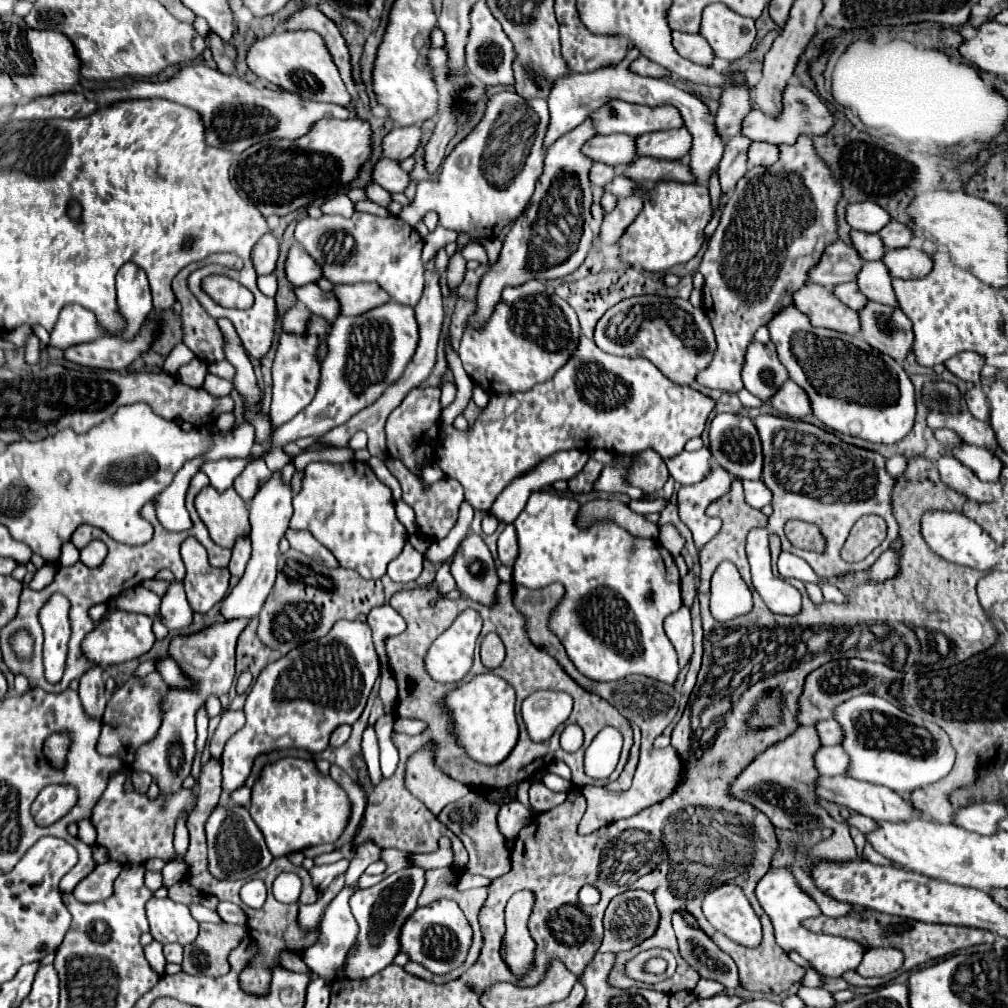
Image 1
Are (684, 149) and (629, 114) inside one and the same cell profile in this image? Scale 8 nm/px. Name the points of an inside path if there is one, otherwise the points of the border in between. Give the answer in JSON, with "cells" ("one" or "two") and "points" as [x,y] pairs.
{"cells":"two","points":[[637,137],[640,135],[645,135],[646,133],[667,131],[668,129],[680,128],[686,125]]}

